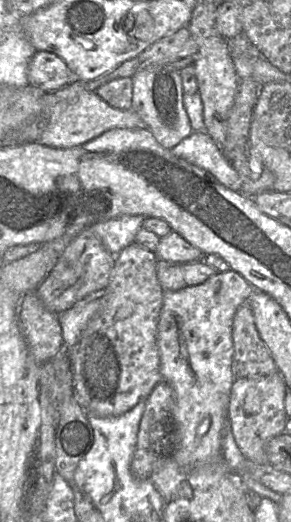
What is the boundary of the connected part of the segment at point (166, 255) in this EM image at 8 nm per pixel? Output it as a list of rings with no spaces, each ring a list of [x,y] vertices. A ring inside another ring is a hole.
[[[174,231],[160,238],[155,253],[160,260],[178,264],[198,261],[205,256],[199,249]]]

